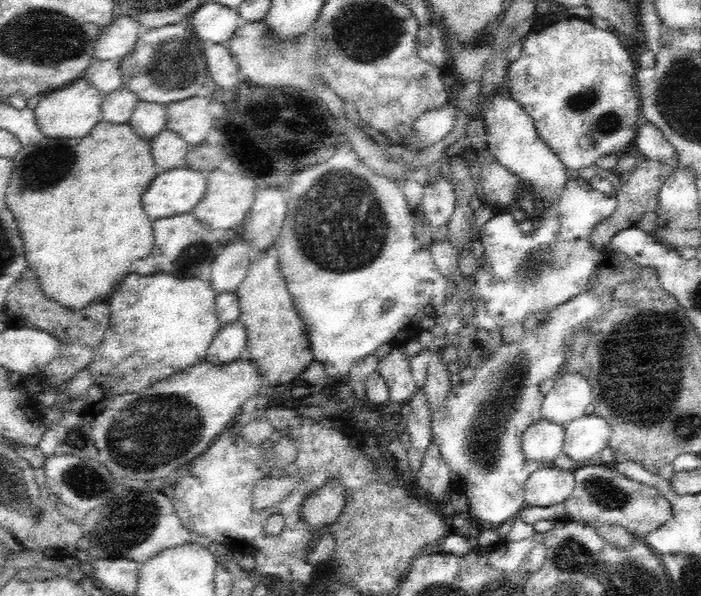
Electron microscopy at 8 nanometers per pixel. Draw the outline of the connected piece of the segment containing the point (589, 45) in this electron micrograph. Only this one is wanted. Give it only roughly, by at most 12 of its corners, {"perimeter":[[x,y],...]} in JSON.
{"perimeter":[[549,11],[504,85],[566,168],[636,138],[628,41]]}

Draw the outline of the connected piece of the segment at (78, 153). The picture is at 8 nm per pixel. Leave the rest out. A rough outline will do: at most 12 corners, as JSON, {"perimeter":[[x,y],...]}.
{"perimeter":[[98,121],[21,146],[27,266],[70,310],[150,254],[151,144]]}

